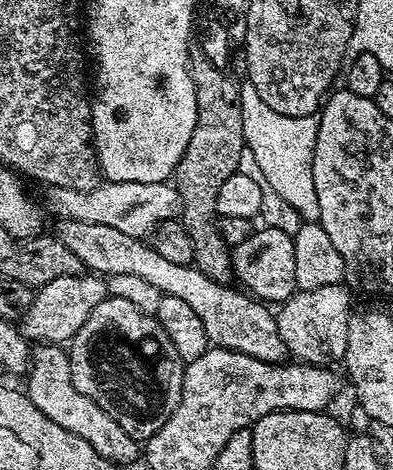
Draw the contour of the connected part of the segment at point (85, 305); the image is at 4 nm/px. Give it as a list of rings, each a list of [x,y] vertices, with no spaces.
[[[94,273],[55,278],[46,286],[37,288],[33,294],[30,309],[17,320],[19,333],[29,343],[65,344],[76,335],[86,323],[86,318],[107,296],[107,282]]]

